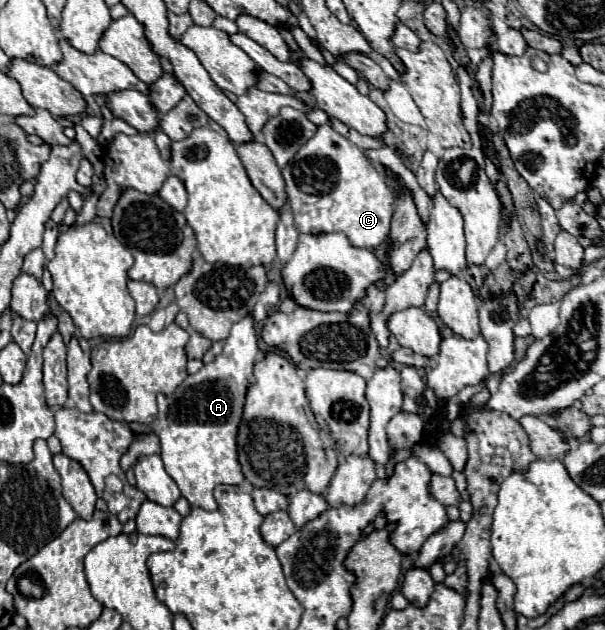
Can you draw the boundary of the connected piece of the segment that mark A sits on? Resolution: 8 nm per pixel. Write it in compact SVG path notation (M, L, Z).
M251 315L243 317L231 327L229 337L225 339L223 351L207 365L203 365L197 373L189 375L173 395L157 395L157 421L155 421L155 433L161 441L161 459L165 463L165 471L171 475L171 479L177 483L181 495L193 505L207 511L213 511L217 507L213 499L213 489L219 483L225 485L239 485L243 481L241 465L237 461L237 425L241 423L241 405L245 401L245 389L249 383L253 383L253 365L257 361L259 347L257 347L257 333Z

